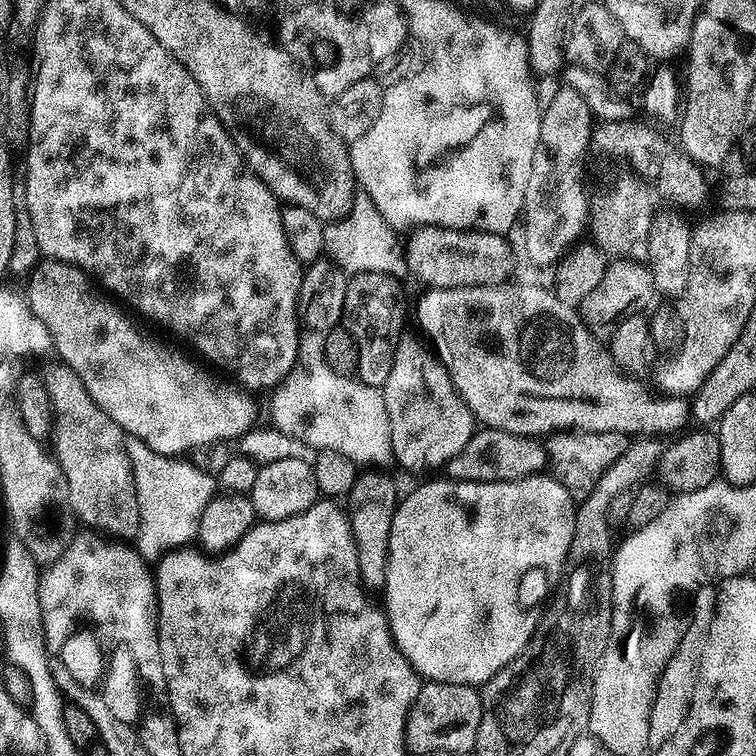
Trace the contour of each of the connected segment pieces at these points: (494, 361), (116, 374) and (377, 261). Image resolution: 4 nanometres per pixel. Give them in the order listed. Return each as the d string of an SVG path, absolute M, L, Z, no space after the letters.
M512 282L502 284L487 284L486 286L466 286L465 288L428 288L425 296L416 304L416 316L432 331L436 338L435 347L439 358L448 367L452 381L460 396L466 402L466 406L472 411L473 417L483 427L493 428L509 432L515 436L530 436L533 438L544 438L549 434L567 432L575 430L577 432L622 432L629 438L640 438L644 436L668 436L680 434L689 427L688 419L693 419L694 411L691 403L682 396L665 395L664 400L658 400L648 393L639 384L639 379L625 374L612 362L612 358L607 347L604 348L601 341L588 327L585 326L577 309L566 306L566 302L558 302L555 292L547 287L539 288L536 284L524 284L521 288L515 288Z
M44 258L27 277L26 284L27 302L32 313L52 335L54 352L60 355L57 357L76 371L90 398L94 398L94 402L98 402L98 406L106 410L106 414L110 414L110 418L114 418L131 439L141 440L159 455L175 457L184 454L180 452L188 454L204 445L239 441L257 423L256 404L243 387L231 388L226 381L215 380L203 363L195 364L178 349L139 332L135 322L127 316L129 313L111 295L101 291L92 277L80 268L61 260Z
M357 191L350 210L341 220L333 220L324 226L324 256L343 270L349 277L360 272L390 274L397 278L409 275L404 244L397 229L382 218L381 211L364 191Z

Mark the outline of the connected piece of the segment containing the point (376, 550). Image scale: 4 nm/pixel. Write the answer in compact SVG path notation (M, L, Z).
M368 470L357 475L353 488L346 495L346 515L350 522L350 530L354 546L360 582L365 589L383 589L388 569L388 551L390 550L390 526L394 522L394 514L398 503L396 484L388 476L382 476L381 471Z

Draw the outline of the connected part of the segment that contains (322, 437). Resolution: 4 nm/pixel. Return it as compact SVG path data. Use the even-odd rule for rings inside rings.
M305 331L300 338L296 365L286 374L283 382L271 393L271 423L285 438L301 436L304 440L316 440L317 449L333 448L346 455L357 466L382 466L393 463L390 446L390 418L386 414L386 402L381 389L366 386L355 375L340 376L324 360L324 333Z

